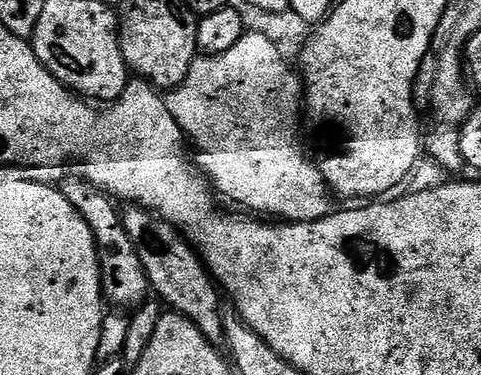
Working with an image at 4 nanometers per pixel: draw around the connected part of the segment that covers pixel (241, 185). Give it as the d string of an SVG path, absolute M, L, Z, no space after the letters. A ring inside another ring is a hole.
M247 31L245 34L242 35L240 38L240 42L236 42L236 46L232 46L232 50L224 50L220 54L216 54L215 56L209 55L209 54L202 54L195 59L195 62L192 67L188 70L188 74L184 78L184 82L180 82L180 86L178 88L171 88L169 91L165 93L164 99L166 102L166 105L168 106L168 110L172 114L172 118L176 118L176 122L179 124L179 126L182 128L182 131L186 133L189 143L191 145L194 144L196 147L199 148L200 151L203 152L204 155L207 156L206 164L204 163L205 169L207 170L207 173L211 176L211 179L217 184L219 184L220 187L223 188L224 191L230 192L230 196L234 200L239 200L242 204L247 204L250 208L255 208L258 212L275 212L276 215L278 215L278 218L289 218L291 221L297 222L300 220L319 220L320 218L324 218L325 216L331 215L332 208L330 208L330 196L332 197L332 189L329 184L326 183L325 177L322 176L322 169L319 167L317 163L314 164L312 161L309 160L308 157L306 157L306 148L304 145L302 145L302 140L300 137L298 137L298 116L300 120L300 113L303 111L304 108L304 81L299 75L299 73L296 71L295 65L294 68L289 59L287 57L282 56L280 50L274 43L268 39L267 36L264 34L260 34L259 32L252 32Z

